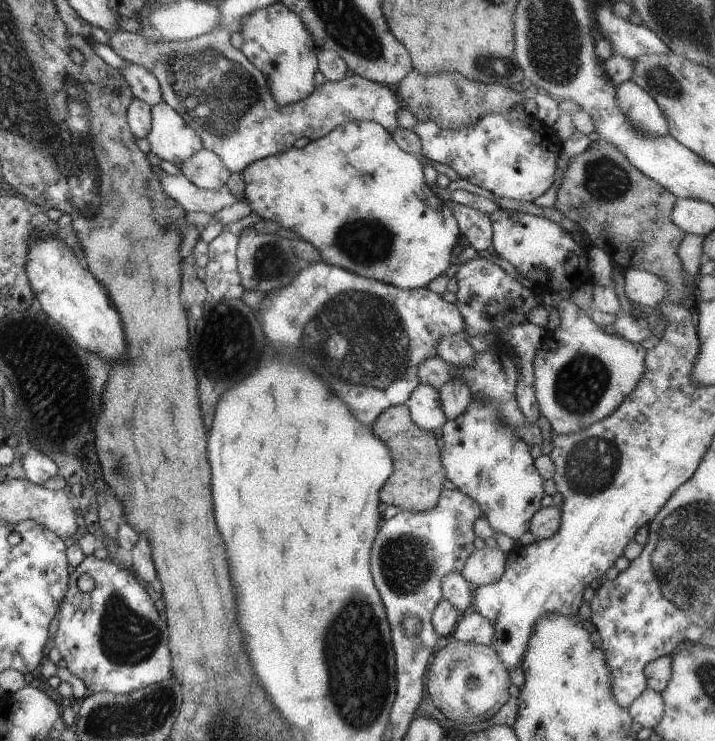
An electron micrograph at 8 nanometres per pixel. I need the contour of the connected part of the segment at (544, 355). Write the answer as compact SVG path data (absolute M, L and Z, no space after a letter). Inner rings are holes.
M569 299L553 302L551 309L559 313L559 325L553 330L546 330L535 350L531 362L532 383L541 415L549 422L551 431L557 434L569 434L583 430L602 418L609 416L625 400L643 372L646 350L639 343L631 343L621 336L606 334L596 325L586 312Z

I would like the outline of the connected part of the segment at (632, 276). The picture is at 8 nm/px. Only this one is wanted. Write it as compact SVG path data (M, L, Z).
M627 268L623 275L624 294L630 302L634 302L640 307L655 308L667 292L665 282L649 272Z

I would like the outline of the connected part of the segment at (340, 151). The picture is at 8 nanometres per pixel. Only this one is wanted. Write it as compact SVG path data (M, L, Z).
M353 121L335 126L302 148L289 147L255 160L240 173L244 182L243 201L249 208L261 220L277 222L309 242L327 264L405 289L426 287L450 264L451 248L460 236L457 220L425 184L418 157L398 148L389 132L376 122Z

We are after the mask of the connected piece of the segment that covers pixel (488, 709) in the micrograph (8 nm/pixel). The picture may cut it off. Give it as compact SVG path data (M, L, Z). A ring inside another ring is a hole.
M450 641L435 652L424 676L431 702L445 718L456 724L490 719L509 698L508 671L490 645Z

